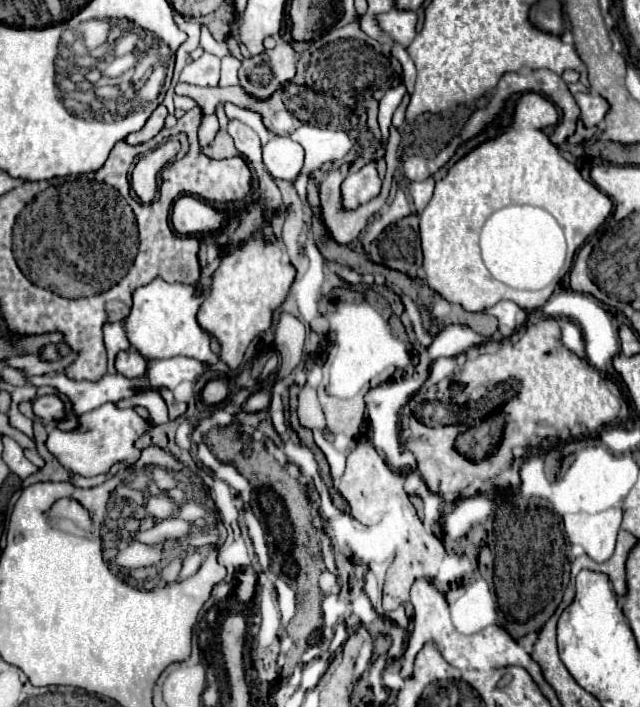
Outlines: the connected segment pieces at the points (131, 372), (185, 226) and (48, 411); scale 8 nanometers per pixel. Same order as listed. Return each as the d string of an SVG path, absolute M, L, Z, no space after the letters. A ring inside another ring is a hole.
M133 349L131 351L121 351L115 359L115 367L117 367L117 373L121 373L127 379L145 377L145 373L147 373L145 359Z
M183 195L177 199L173 207L173 227L181 235L201 235L201 233L223 233L223 221L227 219L225 213L215 211L211 205L199 201L197 197Z
M45 395L35 399L33 411L37 417L43 419L63 419L63 401L55 395Z

